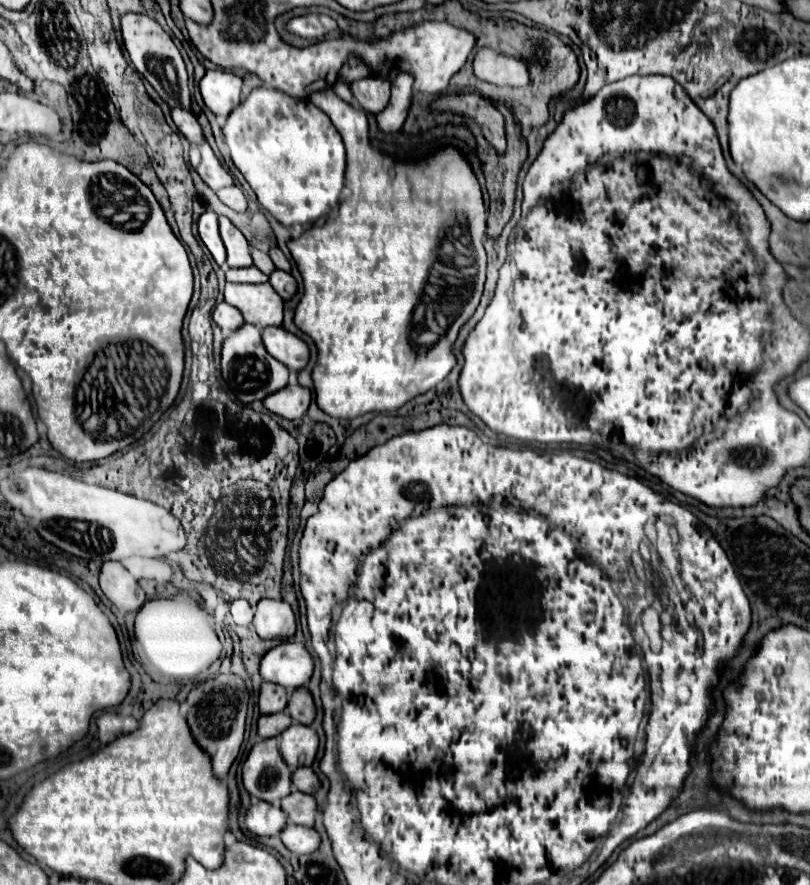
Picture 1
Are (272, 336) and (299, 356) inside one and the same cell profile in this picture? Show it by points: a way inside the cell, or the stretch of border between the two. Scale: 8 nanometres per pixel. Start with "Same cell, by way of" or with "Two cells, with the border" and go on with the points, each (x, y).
Same cell, by way of (287, 341)

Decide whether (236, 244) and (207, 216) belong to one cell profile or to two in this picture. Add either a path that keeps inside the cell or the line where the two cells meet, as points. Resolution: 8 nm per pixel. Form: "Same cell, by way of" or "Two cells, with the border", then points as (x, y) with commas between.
Two cells, with the border (220, 215), (218, 219), (218, 229), (220, 237), (224, 242), (224, 247), (226, 248), (226, 266)

